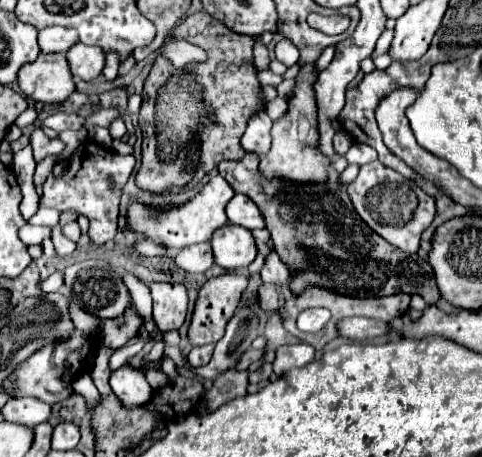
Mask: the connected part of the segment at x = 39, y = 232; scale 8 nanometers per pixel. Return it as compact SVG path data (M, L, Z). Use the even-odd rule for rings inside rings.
M26 223L19 229L18 235L24 245L40 245L46 237L50 237L50 229Z

